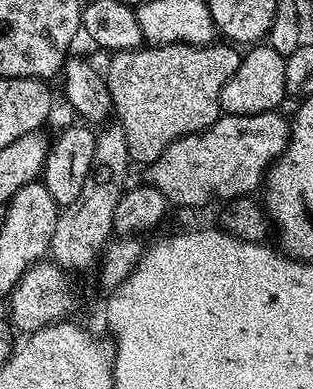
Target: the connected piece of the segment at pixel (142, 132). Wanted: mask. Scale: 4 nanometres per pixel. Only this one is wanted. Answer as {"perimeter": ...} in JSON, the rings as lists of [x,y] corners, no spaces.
{"perimeter":[[[215,41],[206,47],[193,47],[187,43],[169,43],[163,47],[143,45],[136,51],[116,51],[109,56],[110,64],[104,68],[104,78],[116,121],[128,137],[128,153],[135,164],[149,165],[176,141],[185,135],[208,129],[220,118],[220,89],[224,81],[236,73],[242,55],[237,46],[226,41]]]}

